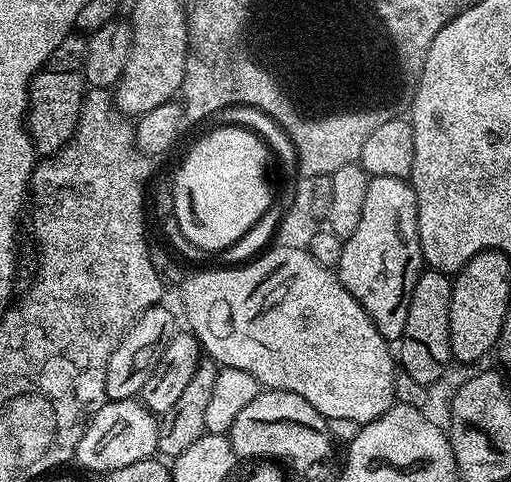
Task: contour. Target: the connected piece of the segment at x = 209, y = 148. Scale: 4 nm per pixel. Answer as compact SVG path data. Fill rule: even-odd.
M220 126L217 132L204 136L188 152L180 164L174 179L174 215L180 234L189 245L205 248L208 252L223 253L234 242L238 242L273 207L272 192L268 189L268 176L264 167L270 160L270 152L263 140L246 128Z

